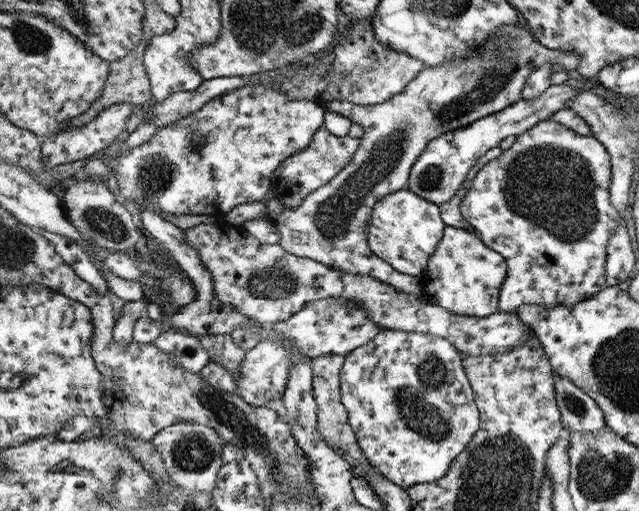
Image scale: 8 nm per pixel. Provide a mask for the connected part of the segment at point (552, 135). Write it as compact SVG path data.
M551 118L540 121L524 134L518 135L512 146L503 150L501 157L487 162L478 171L478 174L470 182L468 192L460 199L460 210L462 216L479 234L482 242L505 257L508 276L505 278L504 286L501 289L500 312L516 313L525 304L540 304L549 306L549 308L563 303L566 306L572 306L577 302L592 298L595 294L601 293L609 287L605 273L605 264L608 260L608 244L610 237L613 236L622 221L618 210L612 203L610 176L613 176L613 172L610 172L610 152L600 139L594 138L590 134L578 134L577 131L570 130L568 126L564 126Z

